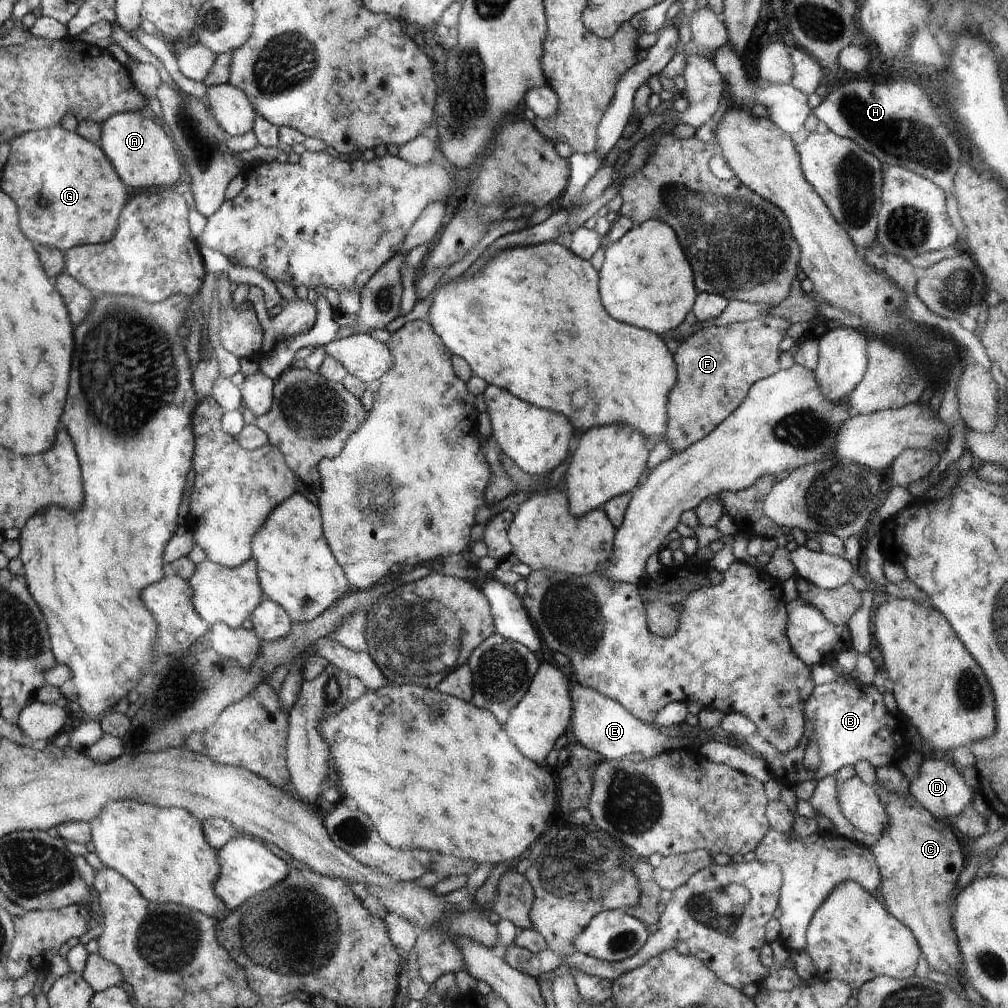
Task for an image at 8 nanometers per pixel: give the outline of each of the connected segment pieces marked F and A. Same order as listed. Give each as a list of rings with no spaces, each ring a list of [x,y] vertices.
[[[769,314],[727,326],[712,324],[678,346],[674,354],[678,378],[668,394],[668,424],[664,432],[664,442],[673,453],[680,454],[708,436],[738,408],[756,380],[780,370],[779,344],[791,325],[790,320]]]
[[[122,112],[111,117],[102,125],[102,136],[99,146],[110,154],[110,162],[114,162],[117,174],[121,176],[122,183],[130,188],[143,188],[143,190],[164,190],[175,188],[182,178],[183,167],[174,148],[167,130],[156,123],[152,118],[146,118],[144,112]]]

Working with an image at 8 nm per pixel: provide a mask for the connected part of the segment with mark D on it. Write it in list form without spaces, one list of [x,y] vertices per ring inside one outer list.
[[[936,754],[924,757],[916,778],[908,783],[908,792],[934,818],[949,822],[955,820],[964,812],[966,806],[972,804],[975,795],[975,790],[964,781],[963,776],[955,767],[952,764],[946,764],[944,760],[939,760]]]

